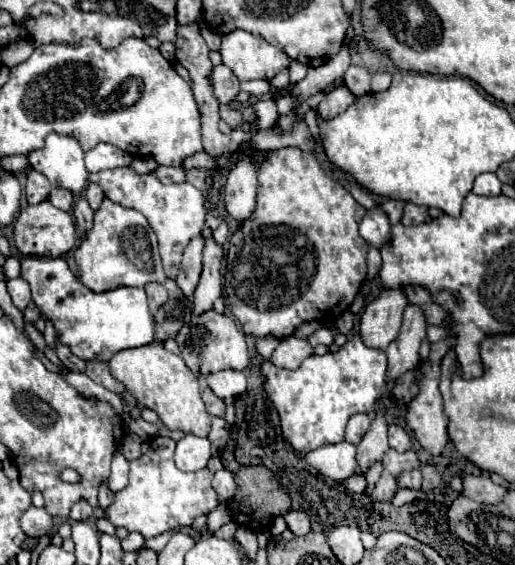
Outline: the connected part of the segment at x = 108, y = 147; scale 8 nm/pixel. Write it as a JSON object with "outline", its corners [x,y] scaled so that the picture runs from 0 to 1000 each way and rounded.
{"outline":[[[188,255],[181,265],[165,269],[165,290],[173,304],[196,304],[204,297],[250,294],[258,283],[254,273],[219,258],[219,255]]]}

